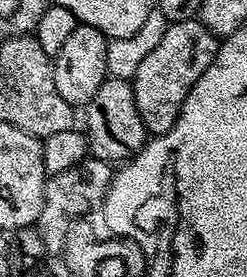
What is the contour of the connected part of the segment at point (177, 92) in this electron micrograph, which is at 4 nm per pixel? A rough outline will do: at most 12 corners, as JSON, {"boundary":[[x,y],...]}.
{"boundary":[[169,24],[132,79],[146,134],[171,131],[219,38]]}

